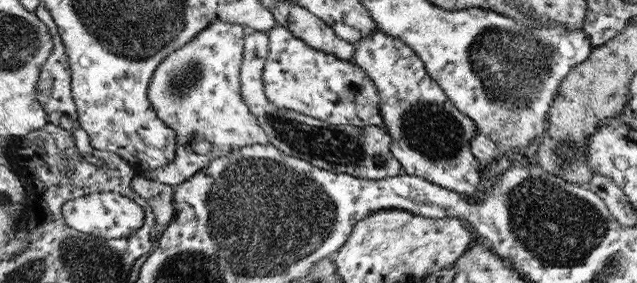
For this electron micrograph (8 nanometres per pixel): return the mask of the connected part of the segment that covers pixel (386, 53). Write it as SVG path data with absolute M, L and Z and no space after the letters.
M377 29L373 34L355 43L355 49L353 62L364 69L375 81L380 95L380 111L384 117L381 127L392 135L392 152L403 165L405 173L421 176L463 197L473 197L473 193L477 191L477 185L481 183L481 173L479 173L481 165L472 152L472 141L476 137L476 131L479 130L475 121L465 116L460 109L457 109L456 104L449 100L440 84L432 79L424 60L404 40Z

